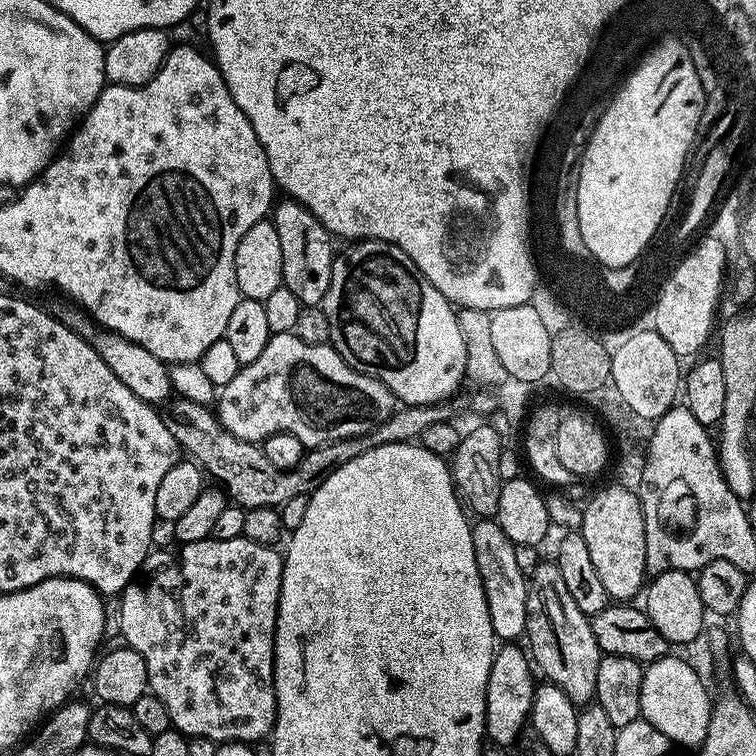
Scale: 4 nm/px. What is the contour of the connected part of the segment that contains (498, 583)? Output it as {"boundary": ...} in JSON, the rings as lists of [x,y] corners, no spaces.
{"boundary":[[[492,518],[477,519],[472,524],[472,537],[474,558],[478,562],[478,574],[482,578],[486,606],[490,610],[490,626],[494,626],[497,641],[519,641],[525,635],[528,576],[522,566],[518,566],[518,545],[506,538],[506,530],[502,530],[502,526]]]}

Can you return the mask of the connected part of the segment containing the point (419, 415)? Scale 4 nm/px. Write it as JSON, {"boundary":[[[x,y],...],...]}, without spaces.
{"boundary":[[[181,396],[169,399],[163,409],[164,425],[170,434],[174,434],[174,442],[178,442],[181,453],[187,454],[200,465],[209,477],[212,476],[217,485],[222,486],[227,499],[233,505],[245,510],[251,508],[279,509],[289,502],[290,498],[299,495],[311,496],[314,489],[322,486],[338,466],[346,466],[350,458],[358,458],[358,454],[366,454],[366,450],[374,450],[387,444],[407,444],[415,441],[416,436],[423,434],[427,428],[440,424],[452,416],[451,403],[442,404],[410,404],[397,407],[396,411],[378,426],[374,426],[366,434],[354,438],[342,438],[338,442],[324,444],[320,448],[309,448],[304,453],[302,462],[290,470],[278,470],[266,459],[263,447],[259,443],[242,438],[234,438],[220,425],[219,417],[207,404],[199,404]]]}

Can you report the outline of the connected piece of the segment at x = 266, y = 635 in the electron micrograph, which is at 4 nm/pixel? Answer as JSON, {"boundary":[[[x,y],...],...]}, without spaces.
{"boundary":[[[245,536],[226,538],[225,540],[199,540],[193,544],[185,544],[175,556],[172,550],[153,550],[148,553],[144,565],[136,573],[136,579],[130,581],[119,593],[120,600],[120,632],[124,635],[123,643],[142,654],[142,662],[146,662],[146,674],[151,695],[157,696],[166,706],[166,714],[170,714],[170,722],[177,732],[183,736],[201,736],[217,742],[235,742],[237,744],[255,745],[269,735],[276,724],[276,691],[274,690],[274,638],[276,637],[276,619],[278,618],[278,602],[280,587],[284,573],[284,557],[272,544],[259,544],[248,540]]]}

